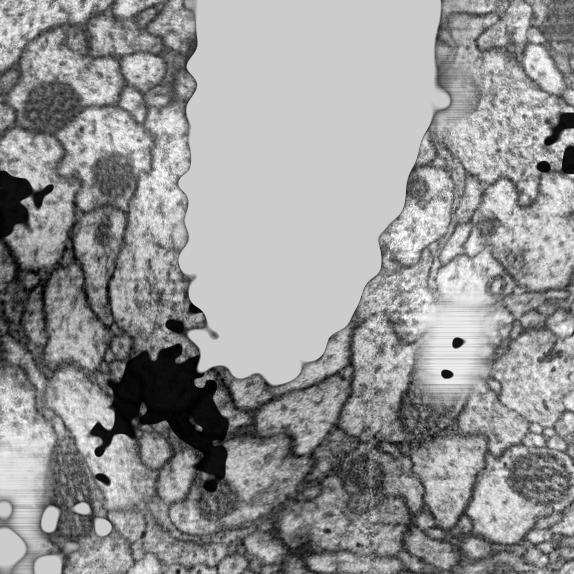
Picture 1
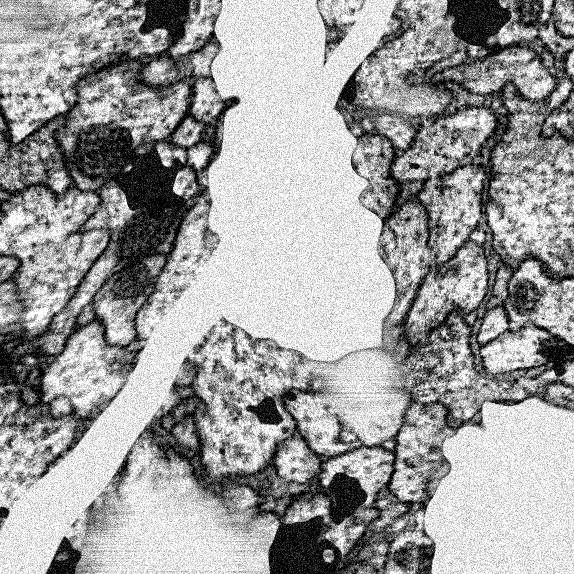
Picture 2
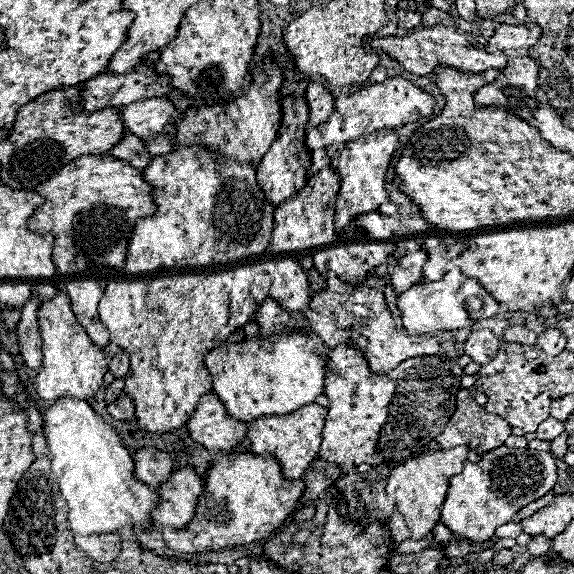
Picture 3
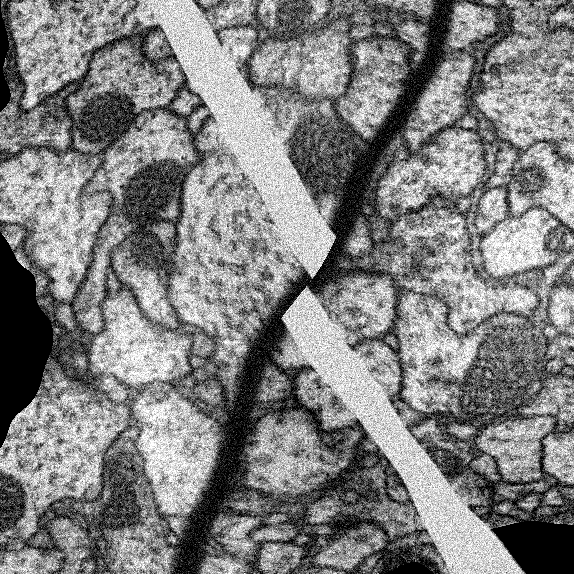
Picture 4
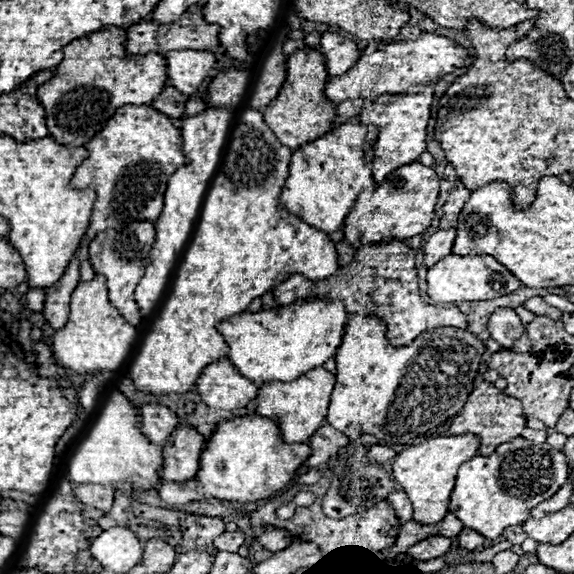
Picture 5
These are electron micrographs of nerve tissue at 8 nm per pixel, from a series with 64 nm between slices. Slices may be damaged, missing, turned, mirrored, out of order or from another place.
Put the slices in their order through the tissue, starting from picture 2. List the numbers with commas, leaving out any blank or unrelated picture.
2, 4, 5, 3, 1

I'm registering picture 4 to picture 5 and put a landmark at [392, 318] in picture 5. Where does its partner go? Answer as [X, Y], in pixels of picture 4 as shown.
[447, 295]

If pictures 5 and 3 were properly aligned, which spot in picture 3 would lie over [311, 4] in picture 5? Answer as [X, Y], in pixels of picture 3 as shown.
[297, 55]

